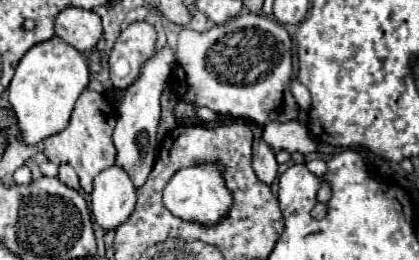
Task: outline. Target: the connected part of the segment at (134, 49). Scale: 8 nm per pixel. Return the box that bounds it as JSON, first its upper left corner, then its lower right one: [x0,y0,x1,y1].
[109,22,157,90]

